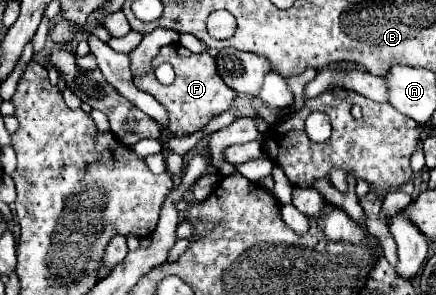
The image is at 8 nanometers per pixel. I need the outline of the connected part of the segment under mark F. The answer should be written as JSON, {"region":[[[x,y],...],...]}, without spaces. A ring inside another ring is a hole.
{"region":[[[180,44],[164,46],[152,62],[152,70],[142,78],[134,78],[134,84],[136,84],[136,88],[152,94],[168,110],[170,132],[174,136],[188,136],[188,134],[198,132],[204,124],[208,124],[208,120],[212,120],[214,116],[228,110],[236,96],[236,92],[232,88],[228,88],[224,84],[224,80],[220,78],[218,70],[216,70],[216,60],[208,52],[192,54],[190,50],[186,50]],[[162,62],[172,64],[174,72],[176,72],[176,80],[170,86],[162,86],[154,76],[154,68],[160,66]]]}

